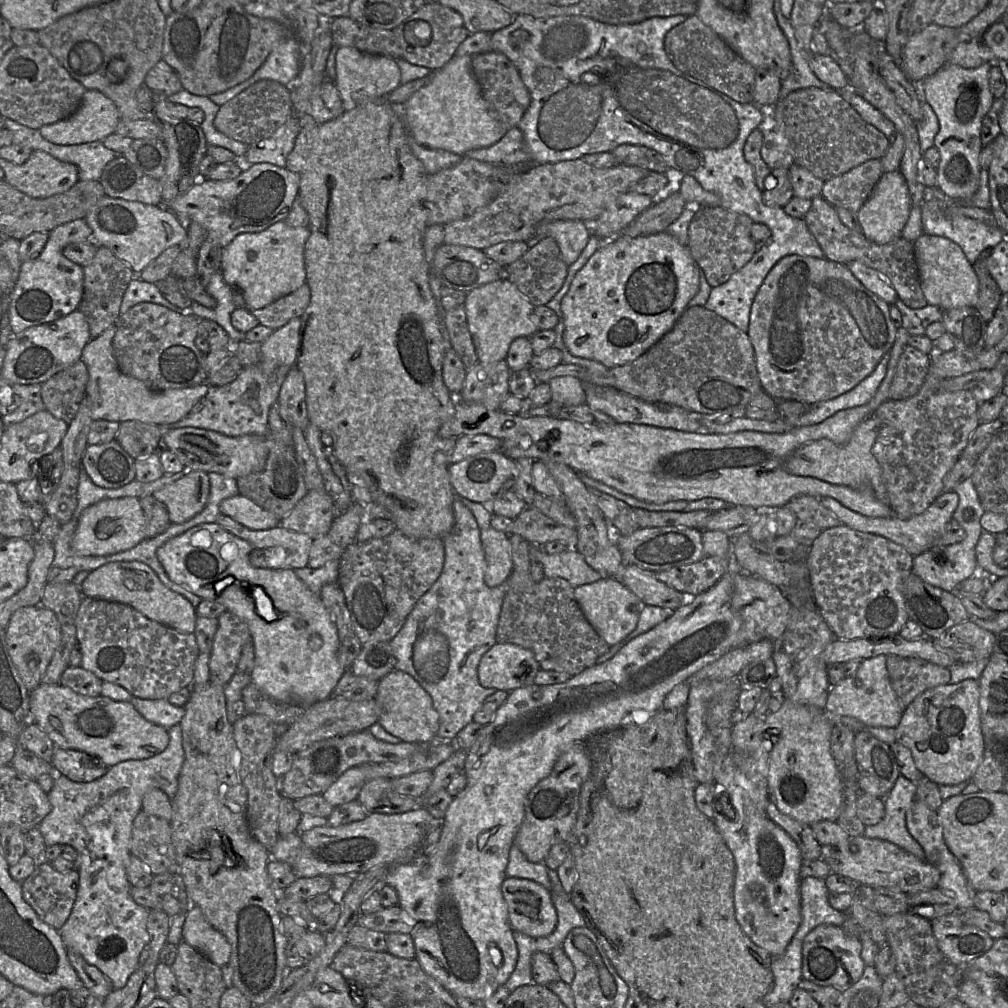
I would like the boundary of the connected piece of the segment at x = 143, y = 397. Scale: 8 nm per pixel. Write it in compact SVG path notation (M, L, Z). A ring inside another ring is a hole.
M115 325L109 327L98 337L90 339L82 351L81 360L89 373L86 395L90 399L92 420L167 425L187 416L193 405L205 396L209 385L203 383L189 388L150 390L141 380L119 370L113 355L112 341L115 332Z

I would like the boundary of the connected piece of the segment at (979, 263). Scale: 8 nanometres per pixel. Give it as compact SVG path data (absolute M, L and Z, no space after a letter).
M985 250L981 258L972 264L979 280L979 296L975 308L987 323L993 318L1002 296L985 264L991 252L992 250Z

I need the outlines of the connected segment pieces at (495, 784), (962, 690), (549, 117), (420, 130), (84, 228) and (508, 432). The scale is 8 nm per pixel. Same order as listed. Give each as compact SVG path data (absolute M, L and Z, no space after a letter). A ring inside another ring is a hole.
M733 562L732 568L727 571L714 586L694 597L686 599L679 608L673 611L668 619L659 623L649 631L628 641L609 660L603 663L596 663L595 665L586 668L581 673L571 676L566 682L560 684L544 686L532 684L512 690L509 692L506 701L496 710L493 720L487 725L482 725L474 744L466 751L463 771L463 774L467 778L466 786L458 795L453 797L452 802L446 810L444 818L440 822L441 835L435 849L429 856L421 856L409 864L392 863L389 865L389 870L383 879L383 883L396 890L399 899L398 905L408 914L408 917L411 920L412 931L410 934L415 945L416 959L419 961L424 971L452 995L455 997L460 996L484 1001L489 998L498 987L505 985L516 967L518 949L513 938L514 929L511 927L508 920L507 905L503 899L501 884L506 878L505 869L508 863L510 848L513 845L516 833L524 819L525 802L529 792L539 781L551 774L558 757L568 747L577 742L583 742L598 730L632 725L661 710L665 696L676 685L689 681L696 672L717 661L733 648L741 627L741 619L730 605L734 576L737 572L741 571L737 569Z
M966 679L929 689L903 710L901 721L895 728L896 741L911 751L914 763L923 776L938 786L959 785L971 781L983 760L986 744L981 728L979 699L979 682Z
M517 14L508 26L491 33L491 51L500 52L508 57L518 69L521 79L527 87L531 101L525 111L517 128L523 134L524 146L530 159L534 163L555 163L565 160L574 160L582 158L587 154L598 152L612 152L614 148L621 144L637 144L651 148L661 154L670 168L677 169L684 174L694 177L699 184L707 191L713 192L720 197L720 205L728 210L743 213L749 216L754 223L763 223L771 230L770 241L760 249L757 249L748 263L741 269L731 275L731 277L721 285L711 288L709 297L704 305L708 310L715 312L725 320L735 325L740 330L747 332L749 328L750 310L755 295L763 283L766 275L775 266L775 264L787 255L810 256L819 259L825 259L825 254L821 250L815 237L809 231L804 219L795 218L783 210L781 207L768 206L764 203L763 195L755 181L753 167L745 160L743 154L744 144L750 133L760 127L764 121L764 114L759 106L751 103L739 103L716 90L715 88L697 80L687 74L677 70L668 58L664 49L665 34L676 25L684 22L687 16L674 15L668 17L655 16L644 21L632 24L608 24L594 20L582 15L558 15L547 18L536 18L529 14ZM519 29L526 30L529 38L522 43L515 37Z
M454 55L442 68L432 71L432 79L404 102L406 125L416 141L428 148L442 149L465 156L468 151L489 147L507 132L499 114L485 100L480 84L473 72L472 55Z
M84 218L66 222L48 233L48 240L36 258L21 263L18 279L14 284L8 304L8 317L12 335L17 335L29 327L55 321L78 310L83 296L83 266L67 259L63 255L63 249L70 243L90 239L92 239L92 230Z
M900 327L896 340L889 352L890 360L887 373L874 397L869 403L842 410L825 419L819 424L795 427L785 433L763 433L756 431L739 431L729 434L701 434L683 432L671 428L656 426L615 423L598 426L582 424L569 419L550 416L526 417L523 413L514 415L499 410L488 410L483 405L463 402L456 397L454 415L444 422L439 429L443 438L459 438L460 436L489 435L501 442L500 451L513 460L530 458L545 462L563 463L574 470L610 486L638 500L663 504L670 501L694 501L702 498L717 498L730 506L751 506L759 511L772 511L786 506L795 497L807 495L816 498L831 497L846 508L868 517L885 518L893 515L890 505L879 500L867 489L853 489L847 486L835 485L822 480L792 475L785 469L787 458L800 446L819 439L829 439L837 445L844 445L850 439L855 428L871 417L876 409L889 400L889 389L895 375L899 357L908 345L910 334Z

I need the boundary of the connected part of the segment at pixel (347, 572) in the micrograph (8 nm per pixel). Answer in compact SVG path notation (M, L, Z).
M398 529L383 538L373 537L366 542L354 542L343 551L339 559L337 584L344 594L353 630L362 646L390 642L396 636L416 602L440 576L444 560L445 552L441 538L415 539Z

